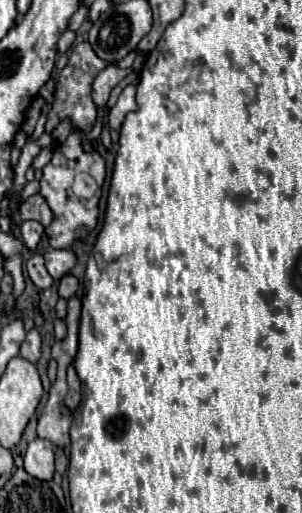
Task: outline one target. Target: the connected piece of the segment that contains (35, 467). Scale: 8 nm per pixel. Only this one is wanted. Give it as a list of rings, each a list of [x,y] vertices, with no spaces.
[[[36,438],[28,444],[24,454],[24,470],[38,480],[52,480],[54,476],[54,446],[48,440]]]

